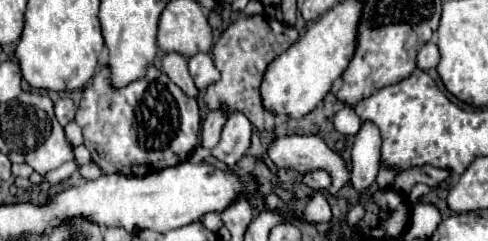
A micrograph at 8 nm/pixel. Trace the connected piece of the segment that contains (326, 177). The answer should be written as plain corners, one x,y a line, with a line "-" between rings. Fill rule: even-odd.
312,170
304,176
304,182
314,190
328,190
332,184
332,178
326,170

